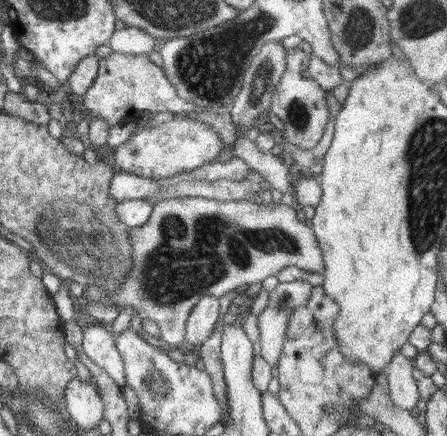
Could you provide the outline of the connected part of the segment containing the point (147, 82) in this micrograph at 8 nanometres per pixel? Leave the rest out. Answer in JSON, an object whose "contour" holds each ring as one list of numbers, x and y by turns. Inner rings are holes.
{"contour":[[113,51,108,59,98,59,97,78,86,91,83,101,89,111,87,116,104,117,110,128,117,125,118,121,133,121,145,111,153,114,162,111,180,114,191,110,200,112,207,108,181,99,164,71,150,61,149,55,125,56]]}

